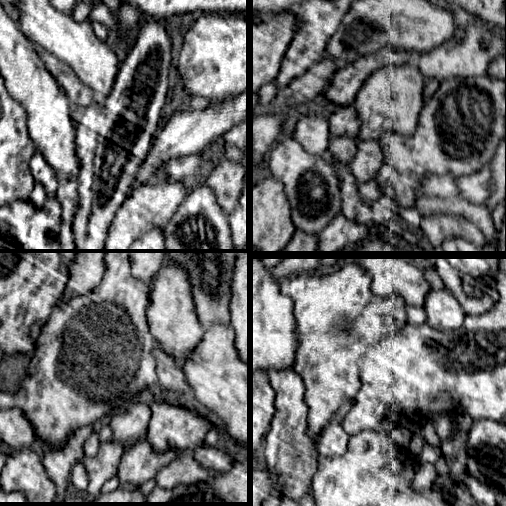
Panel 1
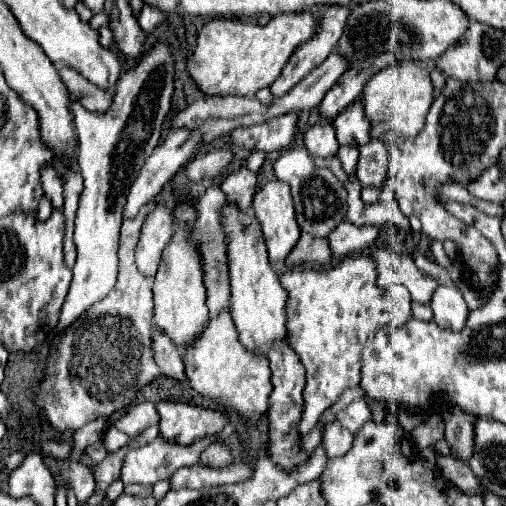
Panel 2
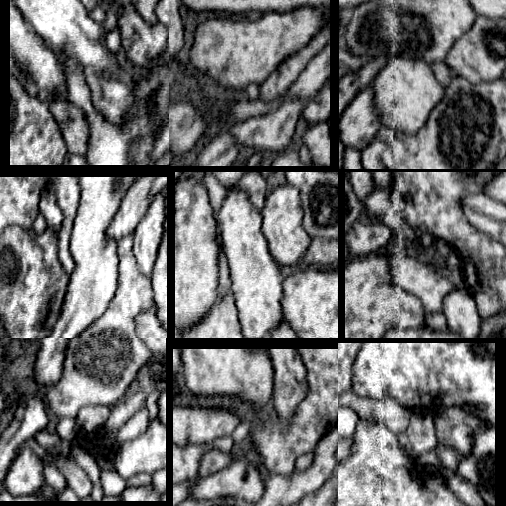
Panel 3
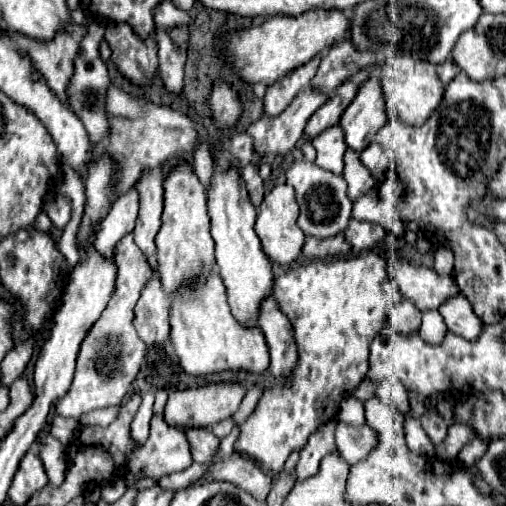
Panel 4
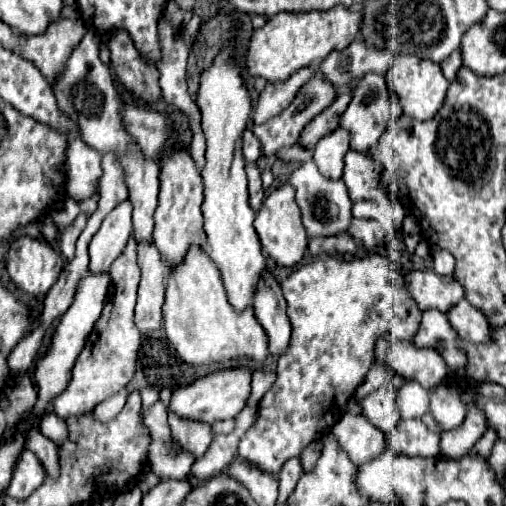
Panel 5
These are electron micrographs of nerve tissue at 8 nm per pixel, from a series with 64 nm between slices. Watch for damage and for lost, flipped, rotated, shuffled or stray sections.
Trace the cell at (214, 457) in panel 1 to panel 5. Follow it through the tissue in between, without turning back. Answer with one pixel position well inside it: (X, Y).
(195, 437)

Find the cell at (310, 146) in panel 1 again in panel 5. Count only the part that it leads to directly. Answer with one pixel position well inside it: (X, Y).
(329, 153)

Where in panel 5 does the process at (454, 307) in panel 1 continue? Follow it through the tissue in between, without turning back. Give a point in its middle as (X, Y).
(472, 326)

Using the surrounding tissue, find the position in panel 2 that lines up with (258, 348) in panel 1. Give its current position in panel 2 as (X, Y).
(258, 343)

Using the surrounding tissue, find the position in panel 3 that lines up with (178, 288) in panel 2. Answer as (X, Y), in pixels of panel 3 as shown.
(184, 291)

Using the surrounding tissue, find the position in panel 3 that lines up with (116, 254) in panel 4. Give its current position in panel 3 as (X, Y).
(114, 262)

